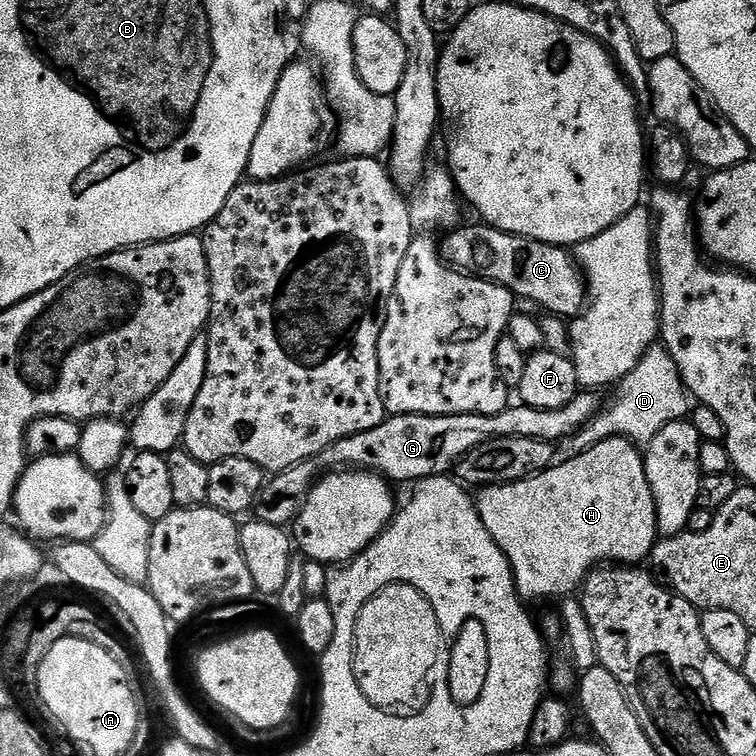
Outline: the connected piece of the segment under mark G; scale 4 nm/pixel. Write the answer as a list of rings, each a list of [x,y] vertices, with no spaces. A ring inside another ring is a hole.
[[[592,390],[577,391],[575,398],[566,402],[566,406],[558,406],[558,410],[538,410],[517,403],[515,406],[503,408],[498,414],[389,415],[381,424],[374,426],[374,430],[350,434],[350,438],[334,442],[334,446],[322,450],[301,464],[275,473],[258,494],[254,509],[255,519],[281,526],[291,525],[317,479],[337,470],[374,472],[389,482],[395,480],[415,482],[451,473],[456,461],[470,450],[482,446],[482,442],[511,436],[549,442],[569,440],[600,413],[602,400],[596,396],[599,395]]]

